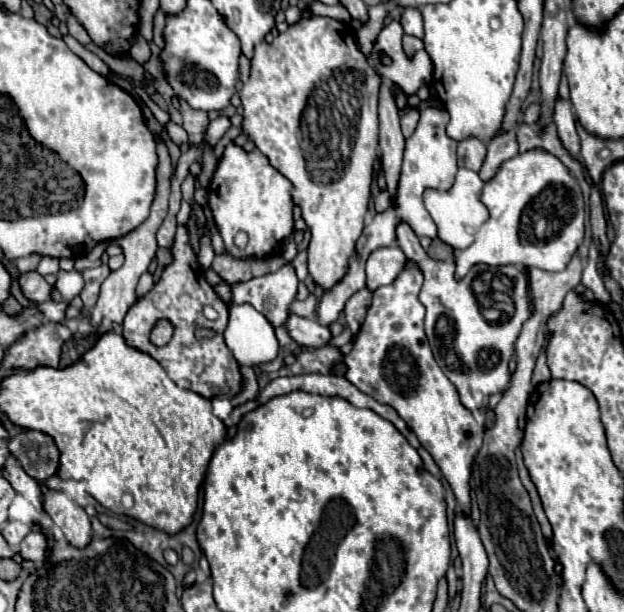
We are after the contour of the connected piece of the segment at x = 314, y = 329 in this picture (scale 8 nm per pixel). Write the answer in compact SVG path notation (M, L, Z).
M289 313L287 321L285 321L285 329L295 343L305 345L305 347L317 349L317 347L327 345L327 341L331 339L329 327L323 327L315 319L305 319L295 313Z

